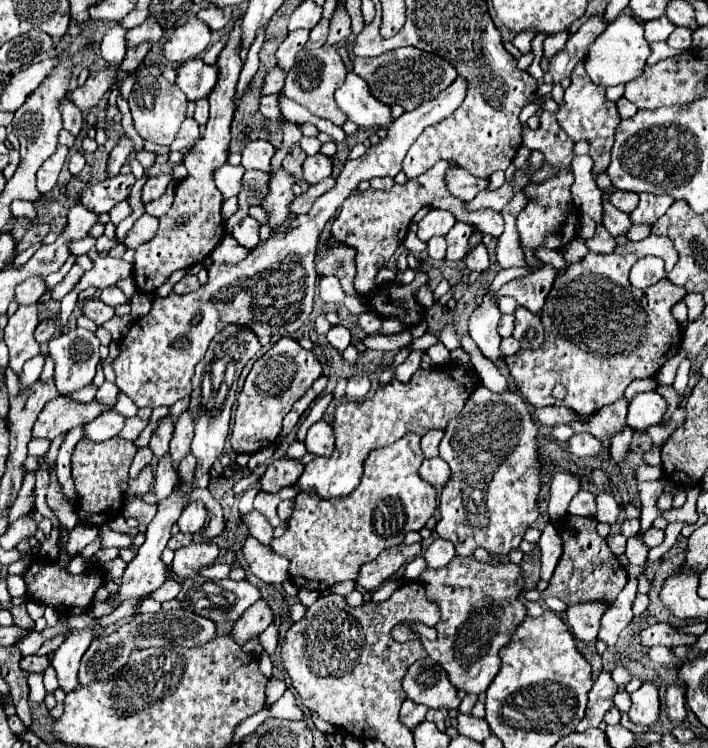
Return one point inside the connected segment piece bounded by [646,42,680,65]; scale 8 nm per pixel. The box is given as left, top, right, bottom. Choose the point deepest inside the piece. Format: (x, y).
(660, 50)

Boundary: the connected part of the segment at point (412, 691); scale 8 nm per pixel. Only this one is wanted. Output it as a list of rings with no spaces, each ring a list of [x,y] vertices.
[[[431,657],[415,661],[405,679],[403,689],[415,703],[423,703],[429,709],[457,709],[457,689],[451,685],[447,673]]]

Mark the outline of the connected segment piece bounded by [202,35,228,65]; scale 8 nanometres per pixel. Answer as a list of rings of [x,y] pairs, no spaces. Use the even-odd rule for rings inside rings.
[[[225,35],[221,38],[220,42],[215,43],[204,55],[202,60],[204,63],[207,63],[208,65],[215,65],[218,56],[223,49],[223,47],[226,45],[228,41],[228,35]]]

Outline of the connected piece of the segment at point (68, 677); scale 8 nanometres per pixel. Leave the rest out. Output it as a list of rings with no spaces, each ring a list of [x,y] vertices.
[[[89,625],[85,629],[71,629],[71,633],[67,635],[67,639],[61,643],[61,647],[55,651],[53,657],[53,667],[57,671],[57,679],[59,679],[59,687],[69,693],[77,687],[77,669],[79,669],[79,661],[83,657],[83,653],[87,651],[87,647],[91,645],[91,641],[95,639],[95,629],[99,625]]]

